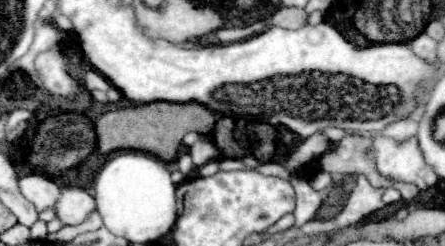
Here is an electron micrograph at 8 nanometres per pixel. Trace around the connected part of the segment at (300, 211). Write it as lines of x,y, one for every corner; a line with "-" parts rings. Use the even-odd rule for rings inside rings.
293,177
291,185
295,187
297,193
297,207
293,213
297,213
297,223
295,225
303,225
305,221
309,221
311,217
315,217
315,213
319,211
319,207
323,205
323,197
319,191
315,191
305,179
301,177

